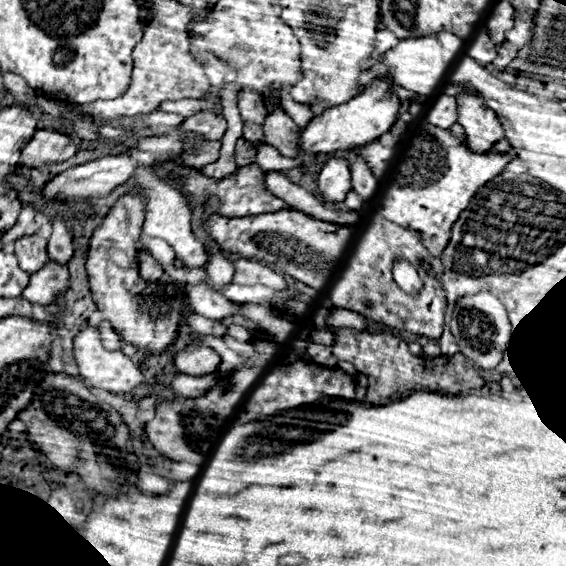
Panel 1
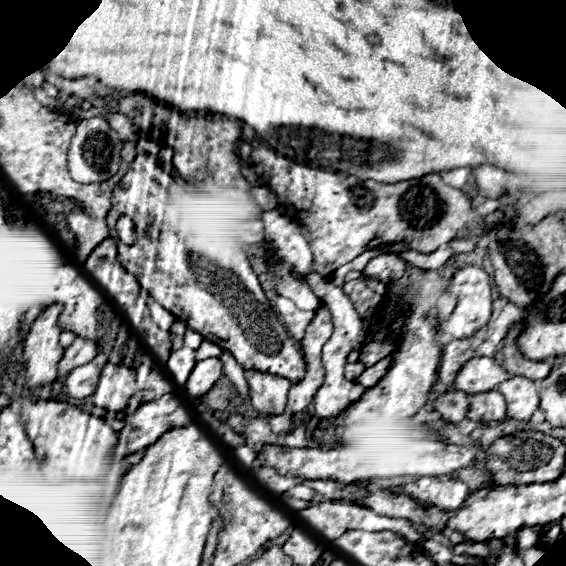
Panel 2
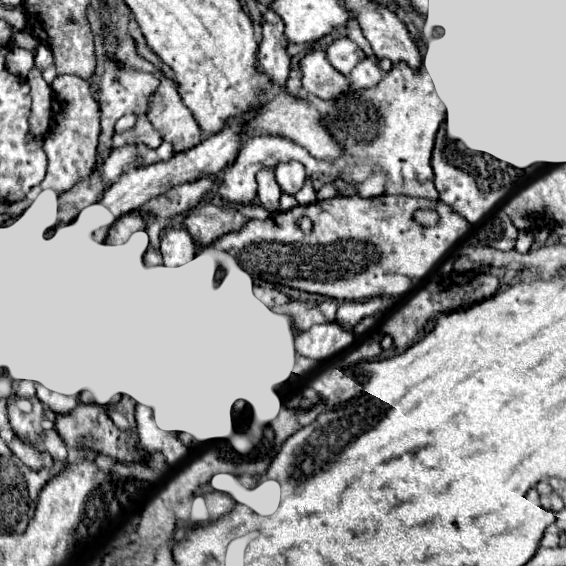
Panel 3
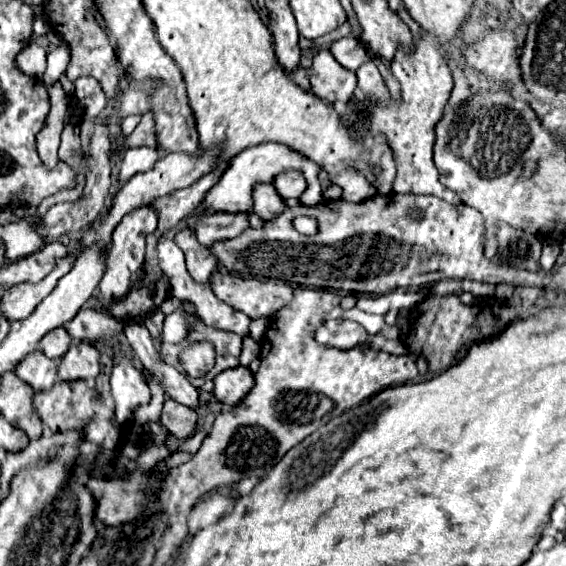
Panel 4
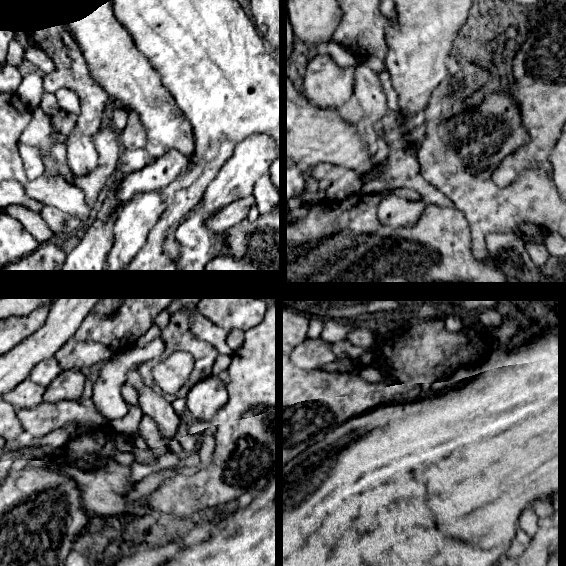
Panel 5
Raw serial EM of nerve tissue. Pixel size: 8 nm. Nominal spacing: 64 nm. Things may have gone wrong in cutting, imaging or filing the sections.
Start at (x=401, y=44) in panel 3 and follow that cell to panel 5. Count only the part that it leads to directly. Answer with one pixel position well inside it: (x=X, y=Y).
(x=363, y=30)

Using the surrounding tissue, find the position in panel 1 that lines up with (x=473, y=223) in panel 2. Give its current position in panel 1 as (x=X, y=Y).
(x=134, y=427)

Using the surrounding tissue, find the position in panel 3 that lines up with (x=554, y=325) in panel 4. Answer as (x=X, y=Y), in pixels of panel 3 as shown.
(x=532, y=303)

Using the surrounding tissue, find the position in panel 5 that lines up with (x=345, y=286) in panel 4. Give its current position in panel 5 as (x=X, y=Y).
(x=312, y=311)

